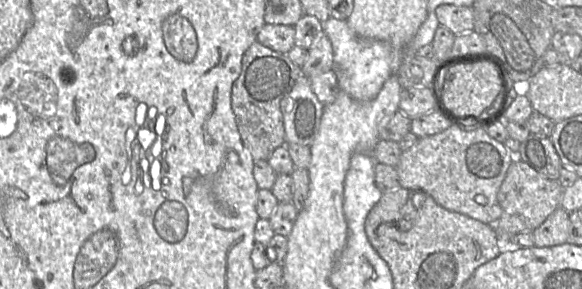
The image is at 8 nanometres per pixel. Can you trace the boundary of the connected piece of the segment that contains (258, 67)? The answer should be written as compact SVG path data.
M257 41L244 53L240 76L232 86L231 104L242 143L255 161L267 160L278 147L286 146L281 102L301 76L301 67L293 63L287 54L274 51Z

